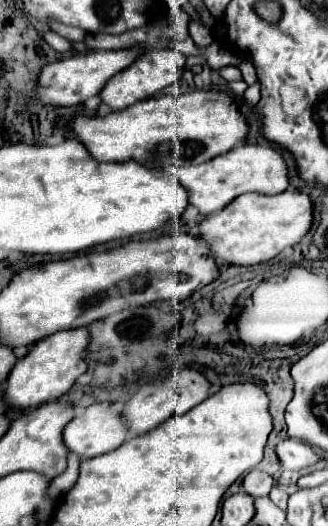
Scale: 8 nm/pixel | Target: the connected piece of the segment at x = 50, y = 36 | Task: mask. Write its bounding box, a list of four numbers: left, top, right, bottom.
[44,31,72,53]

